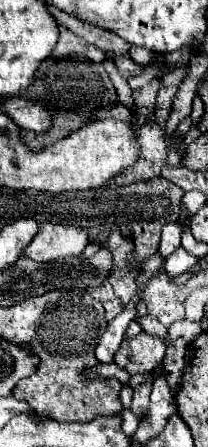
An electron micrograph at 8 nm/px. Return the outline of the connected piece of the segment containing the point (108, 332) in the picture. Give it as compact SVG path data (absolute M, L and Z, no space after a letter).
M127 303L123 313L119 313L115 319L111 319L107 323L107 329L101 335L101 341L97 343L97 349L95 349L95 357L101 363L113 363L113 353L119 349L119 345L123 341L123 335L125 335L125 329L127 329L129 321L135 319L135 313L137 313L135 305Z

